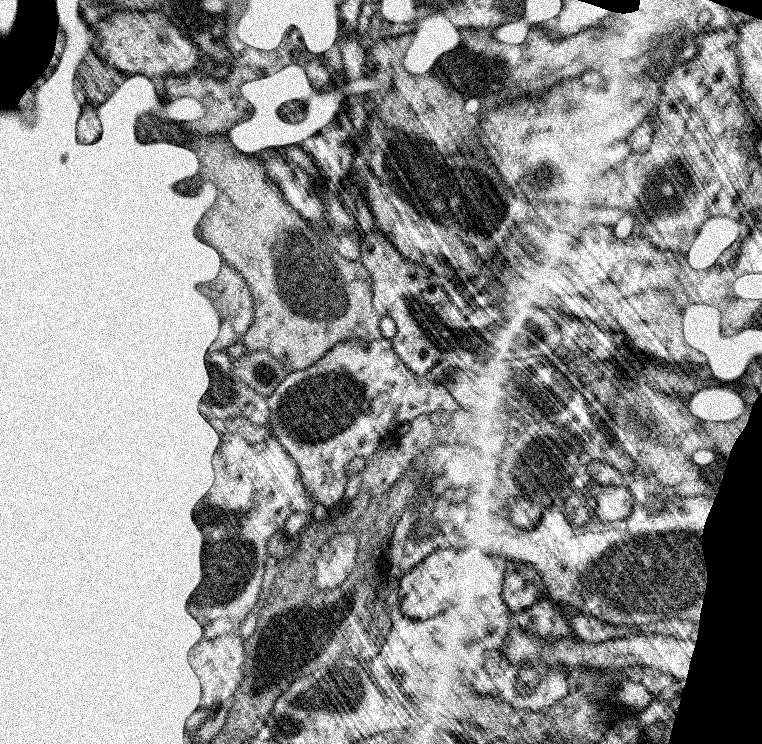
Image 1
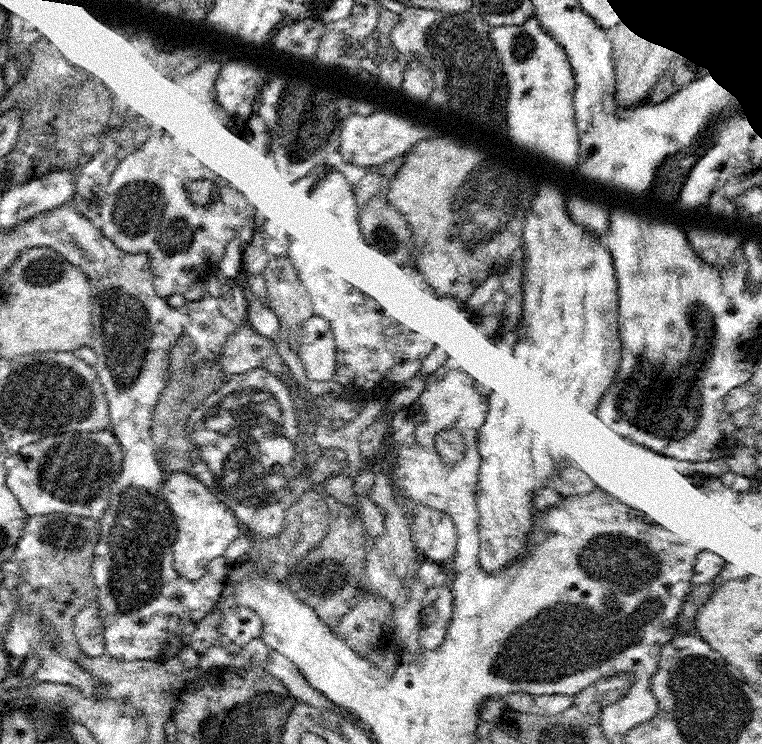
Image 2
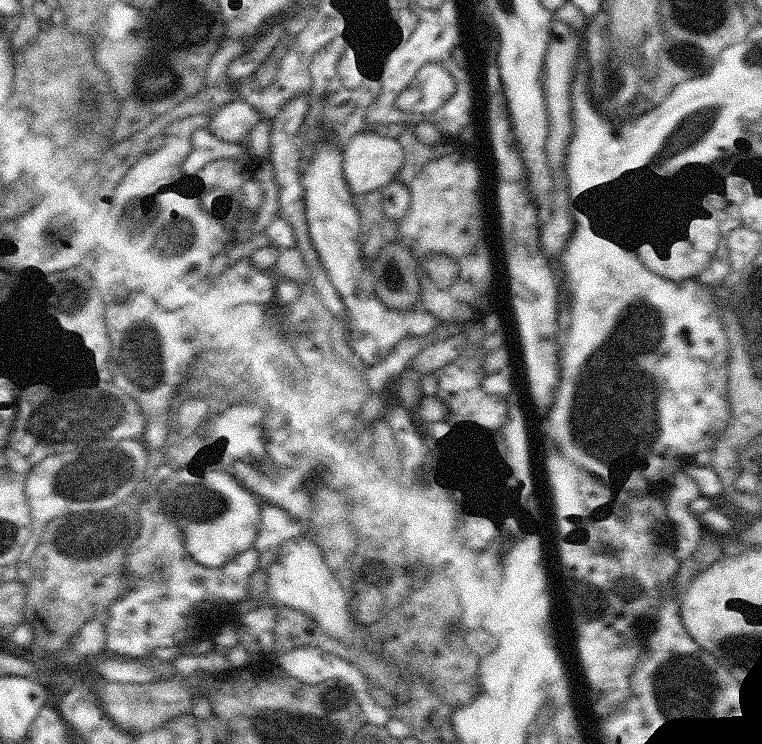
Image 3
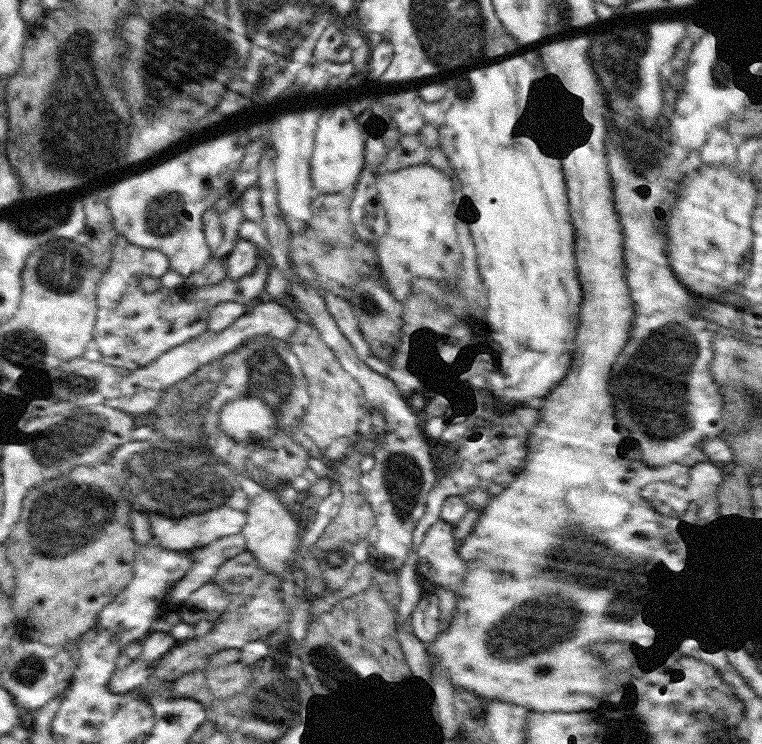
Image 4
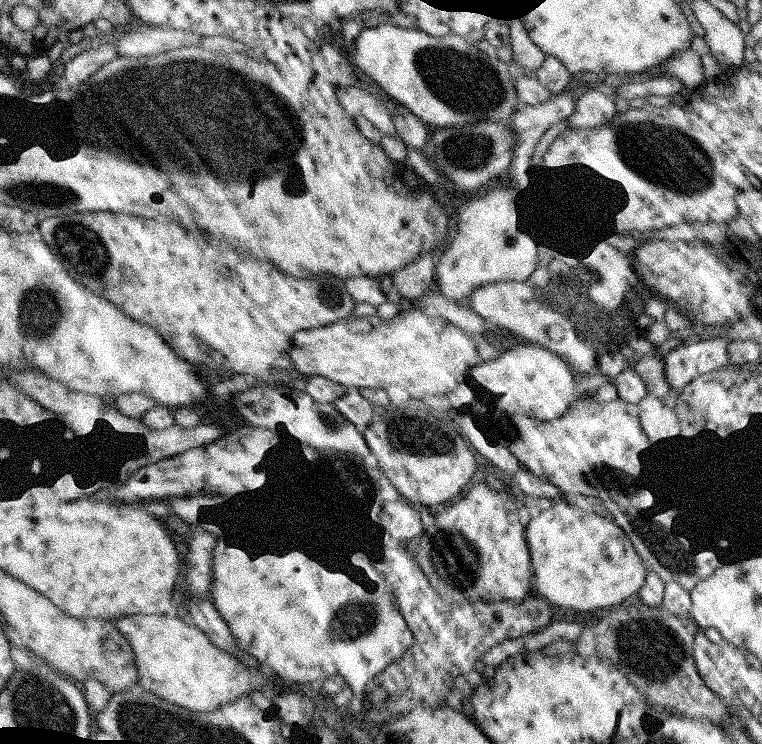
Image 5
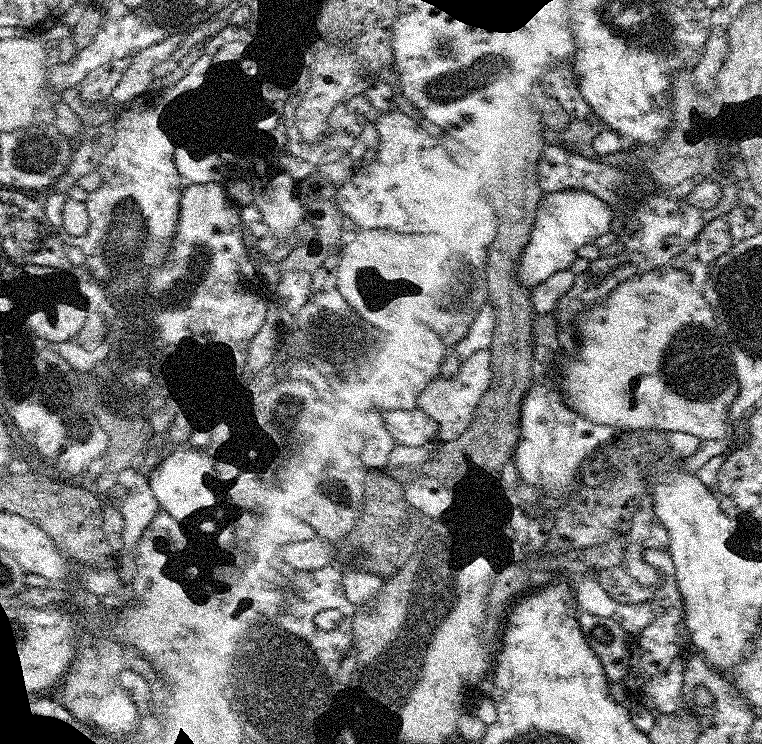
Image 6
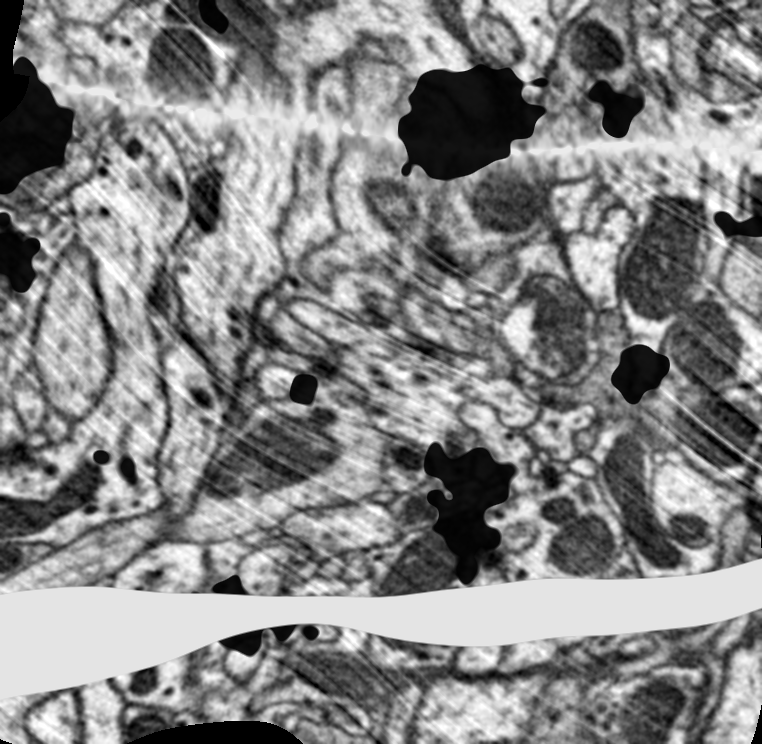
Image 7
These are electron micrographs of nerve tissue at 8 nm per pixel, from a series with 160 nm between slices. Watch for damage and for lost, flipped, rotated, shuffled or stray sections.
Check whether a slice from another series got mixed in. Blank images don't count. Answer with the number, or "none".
5

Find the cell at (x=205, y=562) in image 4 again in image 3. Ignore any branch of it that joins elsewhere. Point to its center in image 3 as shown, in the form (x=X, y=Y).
(x=276, y=523)

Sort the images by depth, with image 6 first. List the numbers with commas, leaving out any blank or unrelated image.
6, 1, 7, 2, 3, 4

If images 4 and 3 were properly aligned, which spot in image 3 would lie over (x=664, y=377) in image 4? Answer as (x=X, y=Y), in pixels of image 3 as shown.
(x=625, y=366)

